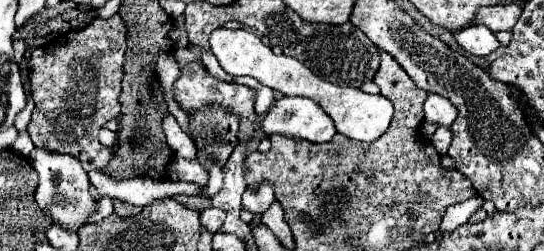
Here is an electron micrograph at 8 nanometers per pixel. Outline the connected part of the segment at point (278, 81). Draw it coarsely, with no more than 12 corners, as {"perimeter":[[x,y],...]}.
{"perimeter":[[216,28],[212,54],[232,76],[306,96],[352,140],[374,142],[394,108],[334,86],[248,30]]}

